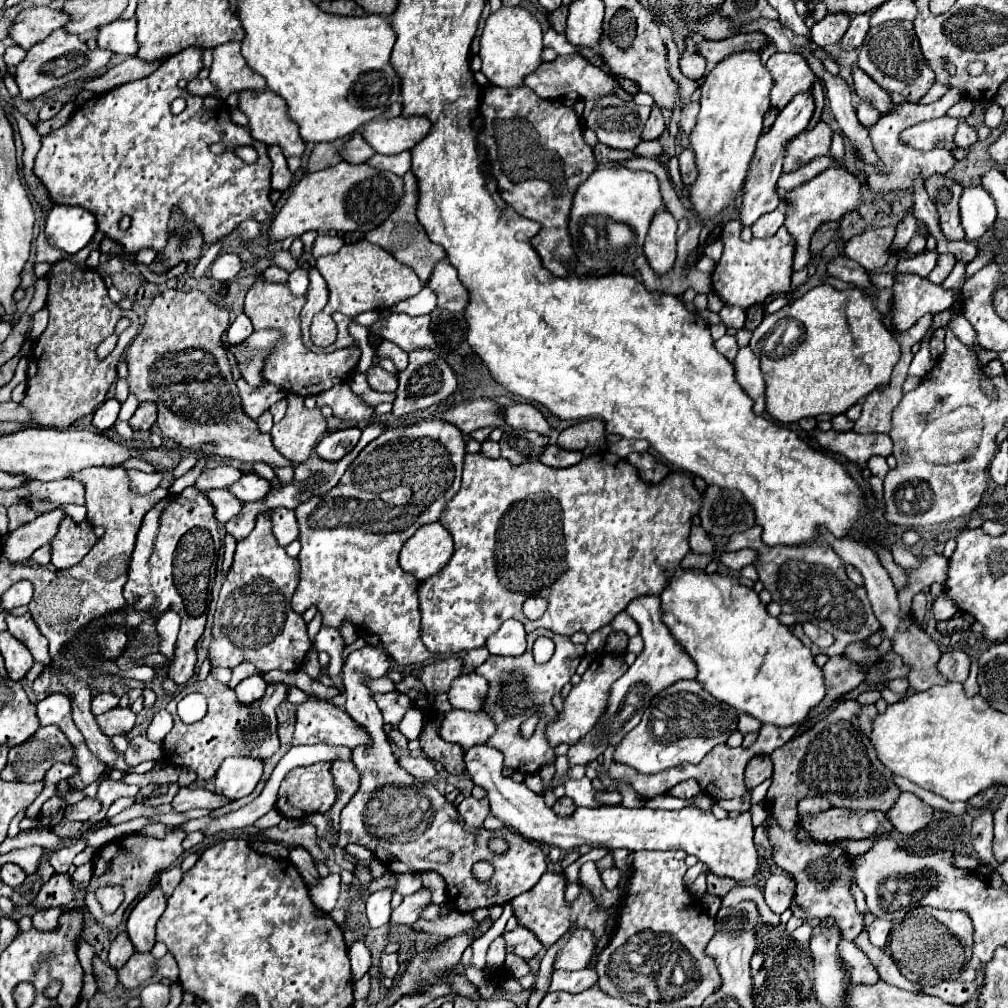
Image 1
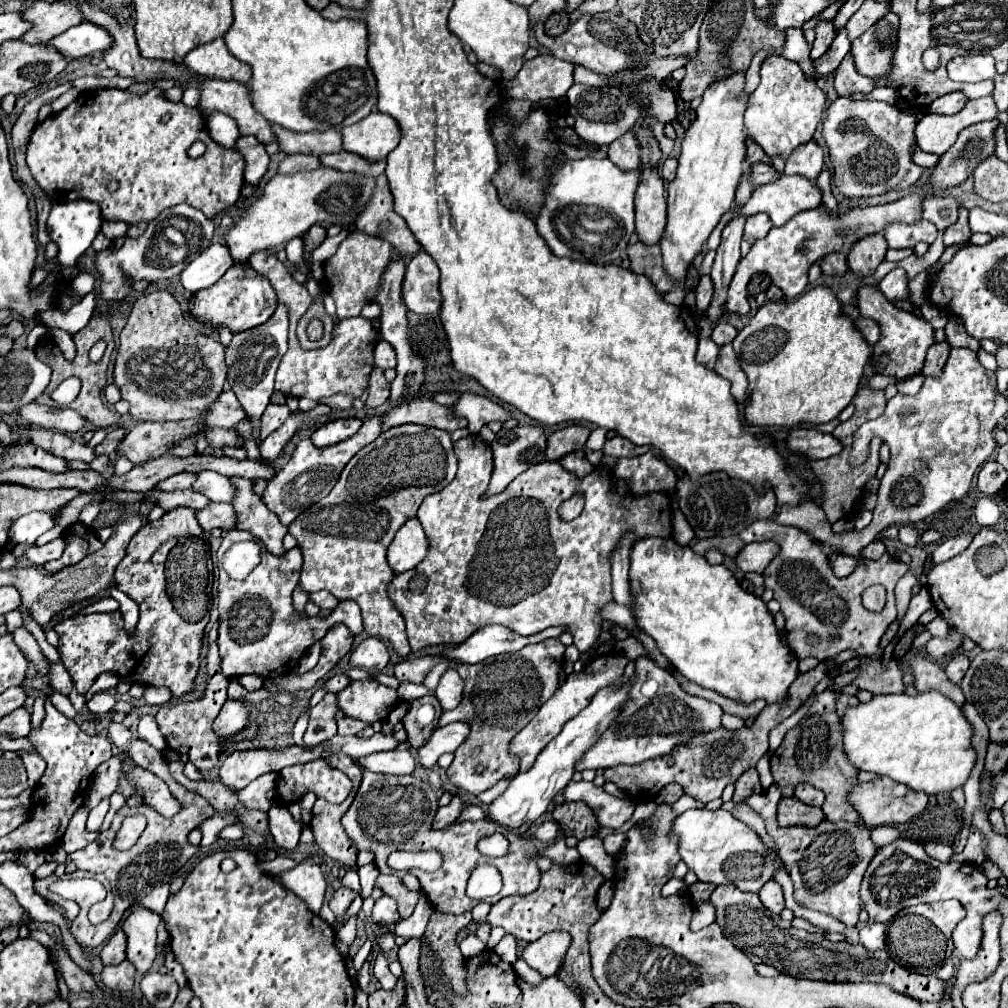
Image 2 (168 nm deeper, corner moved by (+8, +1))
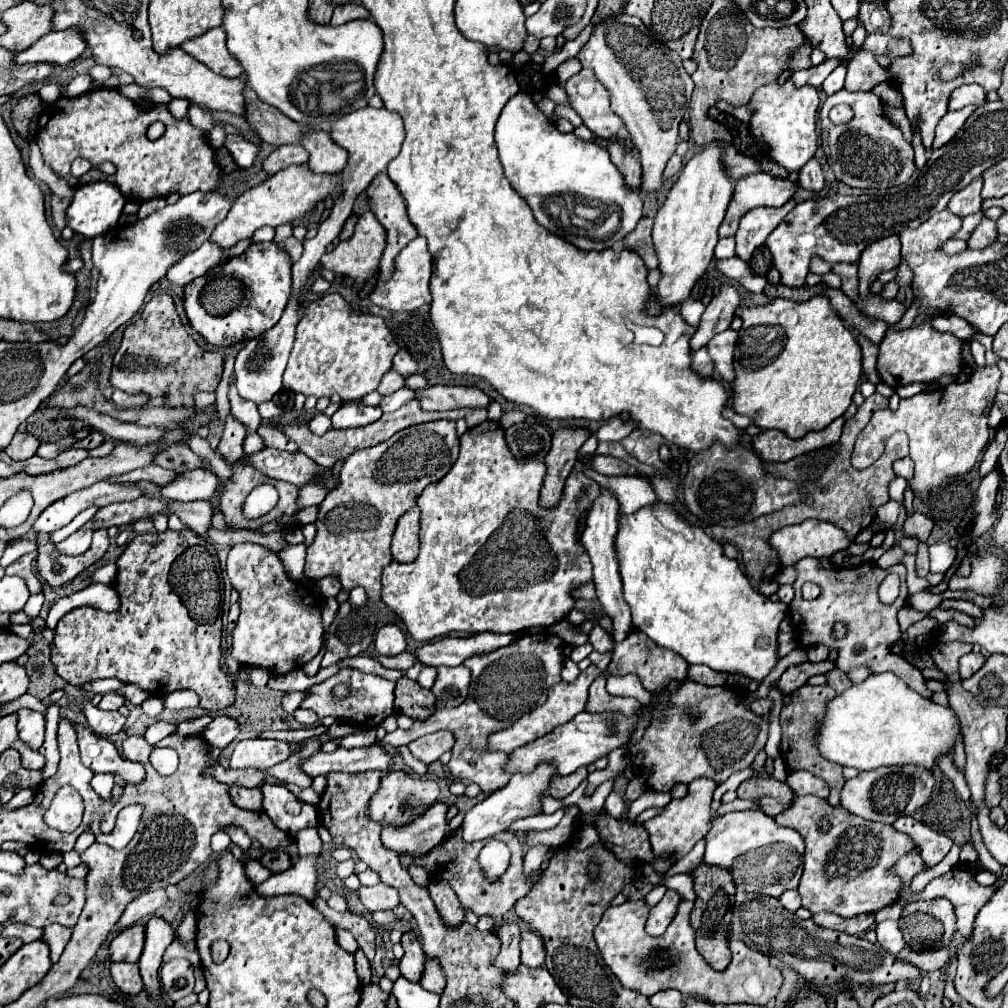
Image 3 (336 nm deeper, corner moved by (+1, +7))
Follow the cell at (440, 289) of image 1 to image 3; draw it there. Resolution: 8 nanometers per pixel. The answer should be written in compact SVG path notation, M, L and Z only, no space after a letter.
M415 237L401 253L395 257L393 275L387 281L377 281L369 299L373 305L389 309L389 311L415 311L423 305L431 303L429 279L431 279L431 255L427 251L427 241L423 237Z

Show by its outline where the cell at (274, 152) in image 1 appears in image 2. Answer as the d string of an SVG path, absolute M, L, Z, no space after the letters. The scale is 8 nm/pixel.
M240 137L236 143L236 149L246 159L244 179L250 185L258 185L262 181L264 173L268 171L268 163L270 163L270 157L266 153L264 143L260 143L256 137Z

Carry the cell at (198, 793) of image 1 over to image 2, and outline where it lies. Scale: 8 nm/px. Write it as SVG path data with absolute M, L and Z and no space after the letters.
M136 767L130 773L130 781L140 791L144 803L150 805L150 807L154 807L160 815L172 817L172 815L176 815L180 811L180 803L170 793L168 785L162 779L158 779L156 775L152 775L150 771L144 771L144 769Z

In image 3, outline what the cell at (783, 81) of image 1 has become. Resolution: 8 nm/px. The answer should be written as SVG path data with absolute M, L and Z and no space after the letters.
M791 79L785 85L777 85L777 81L759 87L751 99L751 133L763 153L785 167L787 171L799 173L799 169L815 155L817 149L817 133L815 133L815 115L819 107L819 93L815 87L805 85L795 89Z

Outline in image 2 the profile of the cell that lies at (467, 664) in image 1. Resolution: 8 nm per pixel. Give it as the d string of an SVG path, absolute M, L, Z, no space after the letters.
M445 659L431 669L428 675L426 675L423 684L429 689L435 690L442 674L449 668L455 668L456 665L458 665L458 663Z

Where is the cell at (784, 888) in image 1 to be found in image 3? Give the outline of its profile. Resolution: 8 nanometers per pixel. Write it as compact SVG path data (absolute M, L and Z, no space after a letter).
M785 891L785 893L779 897L779 901L781 901L781 905L783 905L787 911L791 911L791 913L795 913L795 911L801 907L801 897L799 897L797 891Z

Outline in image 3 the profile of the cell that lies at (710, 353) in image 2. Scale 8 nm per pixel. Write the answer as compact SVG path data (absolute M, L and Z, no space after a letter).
M705 347L693 353L691 369L693 369L699 377L703 377L703 379L705 379L705 377L709 377L709 375L713 375L713 363L711 363L711 359L709 359L709 355L707 355L707 349L705 349Z

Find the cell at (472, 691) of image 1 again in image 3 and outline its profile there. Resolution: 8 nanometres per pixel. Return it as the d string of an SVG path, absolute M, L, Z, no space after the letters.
M465 665L451 667L451 669L437 669L437 679L431 687L435 695L435 709L457 707L469 695L471 671Z

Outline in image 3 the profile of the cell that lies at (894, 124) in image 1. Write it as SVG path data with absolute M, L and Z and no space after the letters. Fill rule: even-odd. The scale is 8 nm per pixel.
M841 89L827 97L827 101L821 107L819 119L821 119L821 131L827 133L827 143L829 143L829 165L837 177L837 181L849 185L849 187L859 187L859 189L887 189L887 187L897 187L905 183L913 171L913 147L903 139L903 133L893 127L885 117L879 115L879 97L873 91L857 91L851 93L847 89ZM847 103L853 111L855 117L847 125L833 125L829 121L829 111L831 107Z

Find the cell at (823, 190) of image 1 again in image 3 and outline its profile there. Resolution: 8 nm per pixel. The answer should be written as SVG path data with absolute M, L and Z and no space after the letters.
M763 171L751 173L751 177L741 177L735 181L735 197L727 207L723 225L719 227L719 237L729 237L739 227L739 219L753 207L781 207L787 203L797 185L789 179L775 179Z

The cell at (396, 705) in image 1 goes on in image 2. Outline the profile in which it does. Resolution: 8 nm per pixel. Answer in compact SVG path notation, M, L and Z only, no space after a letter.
M352 681L338 693L338 705L344 715L366 723L384 721L396 705L394 689L378 681Z

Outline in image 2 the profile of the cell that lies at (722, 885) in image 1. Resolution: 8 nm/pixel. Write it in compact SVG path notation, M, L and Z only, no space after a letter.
M724 885L716 887L710 901L716 907L716 923L722 927L724 935L740 949L744 955L752 959L752 963L772 965L774 969L786 973L792 971L796 979L820 979L820 981L870 981L870 983L886 983L894 991L910 995L918 1001L934 1001L940 1003L946 993L946 981L934 975L912 973L890 959L886 951L868 951L864 945L848 945L848 943L830 943L820 935L792 929L788 921L782 921L780 915L774 915L760 903L756 893L740 891L738 887Z

